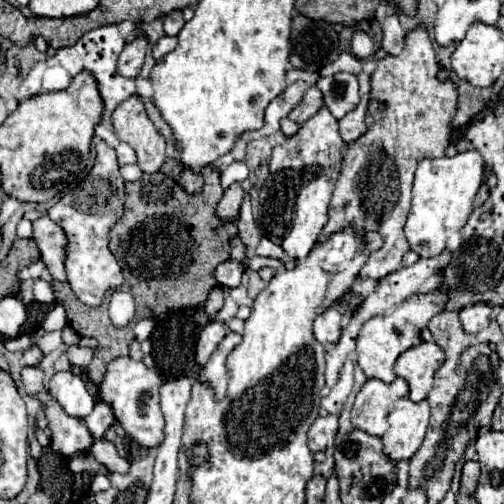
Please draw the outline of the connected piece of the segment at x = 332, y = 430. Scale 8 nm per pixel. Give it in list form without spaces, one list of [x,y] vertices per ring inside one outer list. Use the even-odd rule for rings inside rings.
[[[327,414],[327,416],[319,416],[309,432],[307,432],[307,438],[309,438],[309,448],[313,454],[321,452],[327,448],[327,442],[331,442],[337,434],[337,416],[335,414]]]

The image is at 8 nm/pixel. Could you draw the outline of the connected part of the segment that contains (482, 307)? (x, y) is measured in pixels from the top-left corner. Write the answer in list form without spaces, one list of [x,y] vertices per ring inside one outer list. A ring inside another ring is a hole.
[[[471,304],[459,312],[463,330],[477,334],[489,326],[491,320],[495,320],[495,308],[491,304]]]

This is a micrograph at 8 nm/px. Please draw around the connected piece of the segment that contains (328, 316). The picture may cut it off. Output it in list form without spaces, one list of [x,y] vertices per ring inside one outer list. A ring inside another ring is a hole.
[[[329,308],[325,310],[323,314],[319,314],[315,318],[315,338],[321,342],[321,344],[333,344],[339,340],[341,336],[341,314],[337,308]]]

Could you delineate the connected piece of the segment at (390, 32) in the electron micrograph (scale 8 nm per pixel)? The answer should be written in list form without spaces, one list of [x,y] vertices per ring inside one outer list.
[[[387,16],[385,22],[383,22],[383,42],[381,42],[381,48],[391,54],[391,56],[397,56],[405,46],[405,32],[397,20],[397,16]]]

